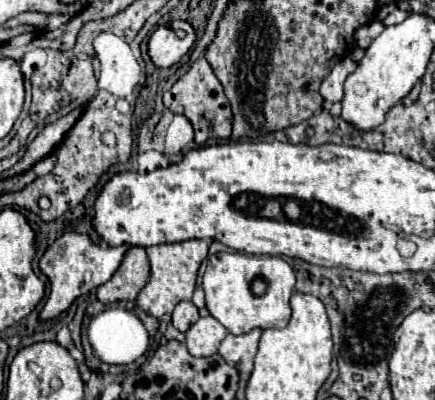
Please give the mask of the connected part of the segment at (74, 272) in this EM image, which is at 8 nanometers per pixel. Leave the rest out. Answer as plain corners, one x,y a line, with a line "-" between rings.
70,231
70,233
64,233
62,237
58,237
48,247
44,257
40,259
40,271
50,281
50,295
48,295
44,309
40,311
40,319
58,317
62,311
66,311
72,305
72,301
76,297
86,295
92,289
106,283
118,271
124,255
128,253
130,247
132,245
112,247
112,245
106,245
106,243
94,243
90,239
90,235
82,235
82,233
76,233
76,231

